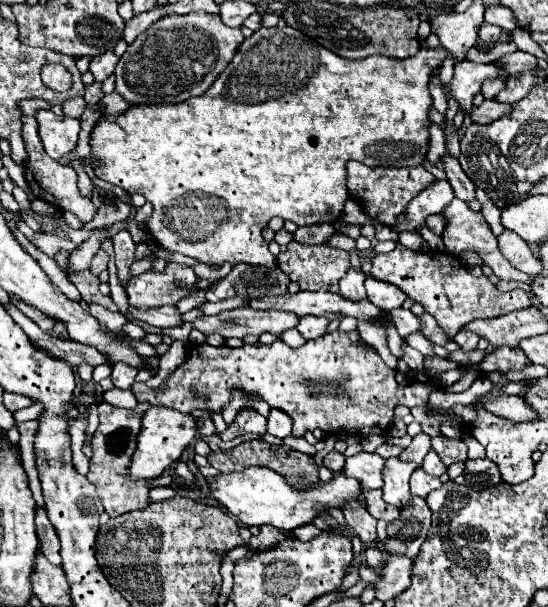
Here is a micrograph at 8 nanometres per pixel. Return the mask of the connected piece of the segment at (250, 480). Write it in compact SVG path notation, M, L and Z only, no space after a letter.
M245 468L239 472L229 474L217 474L215 480L209 484L211 492L209 496L215 498L221 506L227 508L229 514L239 518L245 526L261 526L269 524L279 530L291 532L297 526L309 524L315 516L319 516L321 510L327 510L329 506L341 506L347 498L361 498L363 490L359 488L357 480L351 480L349 476L335 476L331 482L319 482L315 488L305 492L295 492L283 476L279 476L273 470L267 468Z

